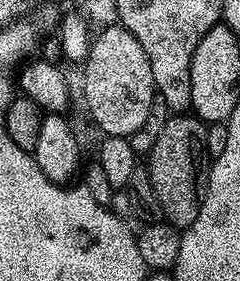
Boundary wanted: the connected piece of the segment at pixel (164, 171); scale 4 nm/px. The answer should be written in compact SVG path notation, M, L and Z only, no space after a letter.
M186 112L175 113L167 117L164 132L160 132L160 140L156 140L156 144L152 144L150 149L148 167L152 188L162 205L165 221L172 226L189 228L200 212L204 179L208 174L207 167L202 167L207 129L207 123L199 117Z

